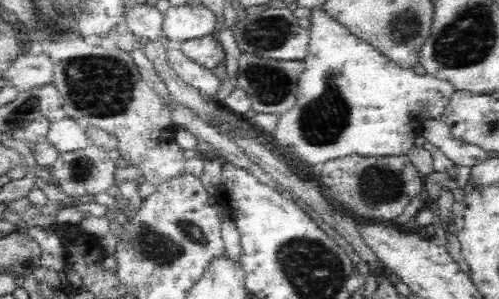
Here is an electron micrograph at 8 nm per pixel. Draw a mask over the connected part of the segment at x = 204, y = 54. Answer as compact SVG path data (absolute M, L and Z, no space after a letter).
M204 35L200 38L188 39L177 44L185 58L191 59L197 66L205 67L205 70L214 72L217 67L223 65L225 49L215 39L215 35Z

